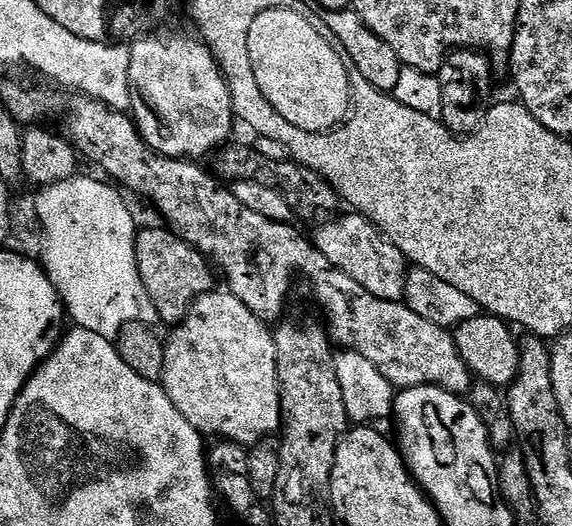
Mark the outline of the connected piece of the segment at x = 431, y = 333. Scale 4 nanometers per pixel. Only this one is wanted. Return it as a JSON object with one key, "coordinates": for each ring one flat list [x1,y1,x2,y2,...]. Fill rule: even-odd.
{"coordinates":[[81,94,75,95,73,98,75,100,70,104,70,113,66,116,67,130,65,129,68,133,70,143,78,148,78,150,85,156,85,159,87,156,92,163,99,164,99,166,107,172,105,175,109,177,111,181,117,182,123,189,131,188,132,191,139,192,142,196,147,196,147,198,150,199,160,211,162,211,163,218,167,220,163,221,165,221,168,225,170,231,173,232,175,236,180,237,180,239,184,242,188,242,192,245,196,251,201,252,202,255,206,257,207,261,209,261,209,263,213,265,219,273,222,271,223,274,226,275,225,287,232,293,233,296,240,298,240,302,244,302,244,306,248,306,248,310,252,310,252,314,259,316,262,321,267,321,269,316,274,319,274,322,281,321,283,319,281,312,285,310,286,299,290,296,290,279,292,279,298,271,302,271,303,274,311,280,310,284,314,287,314,296,318,299,318,304,322,307,323,314,326,315,324,324,329,331,331,341,333,341,339,349,353,350,359,352,360,354,364,354,364,358,368,358,368,362,375,364,375,366,380,370,380,374,384,374,384,378,388,378,388,382,394,385,395,389,405,390,407,388,424,388,429,386,431,388,443,388,449,392,457,392,459,394,466,394,466,391,469,390,470,380,472,381,472,373,469,366,467,366,464,362,464,358,456,346,453,335,451,335,447,329,436,326,432,322,428,322,428,318,420,318,420,314,416,314,404,302,399,302,397,300,385,300,384,298,376,298,376,294,368,294,368,290,364,290,364,286,360,286,360,282,356,282,352,278,348,278,348,274,341,272,339,275,332,274,334,276,327,276,327,274,330,274,329,270,331,269,328,258,324,258,322,251,320,251,319,248,315,248,313,243,311,243,307,237,305,240,305,238,293,228,293,223,287,222,281,224,275,220,264,218,264,214,256,214,256,210,248,210,248,206,244,206,240,202,240,198,236,198,233,191,231,191,231,189,227,187,223,181,219,180,218,177,214,175,213,171,206,169,205,172,205,170,201,168,203,166,201,163,191,162,188,160,174,160,170,156,160,156,158,153,153,152,138,132,137,123,135,123,135,121,131,119,127,113,117,112,115,108,110,108,109,105,104,102,91,99,88,96,83,96]]}

